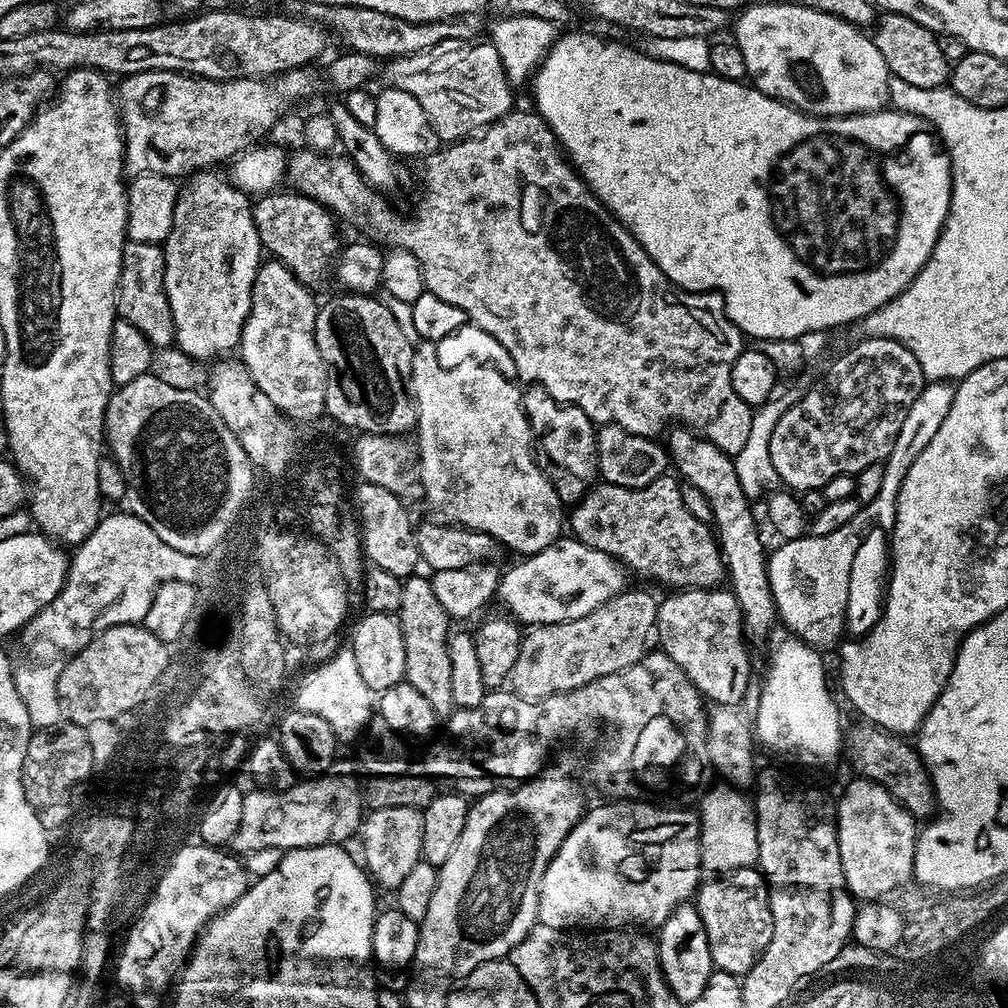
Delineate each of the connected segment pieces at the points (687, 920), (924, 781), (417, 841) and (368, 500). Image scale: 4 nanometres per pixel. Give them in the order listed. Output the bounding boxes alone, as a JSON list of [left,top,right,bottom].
[[655,903,714,1006],[842,723,938,822],[363,806,423,890],[354,482,422,578]]

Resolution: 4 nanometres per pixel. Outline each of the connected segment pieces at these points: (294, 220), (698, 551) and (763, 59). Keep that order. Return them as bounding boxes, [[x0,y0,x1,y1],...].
[[253,190,342,286],[571,474,726,589],[734,2,890,118]]

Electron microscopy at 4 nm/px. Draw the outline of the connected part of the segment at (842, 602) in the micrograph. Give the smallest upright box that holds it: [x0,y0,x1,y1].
[767,381,955,650]

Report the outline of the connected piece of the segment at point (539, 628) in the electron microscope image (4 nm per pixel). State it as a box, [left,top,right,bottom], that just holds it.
[510,590,658,700]

